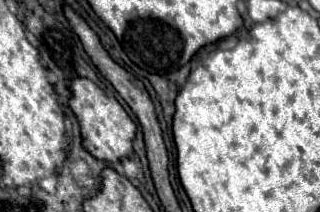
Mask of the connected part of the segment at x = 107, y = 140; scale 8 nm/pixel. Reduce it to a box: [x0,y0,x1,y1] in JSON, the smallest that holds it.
[68,78,136,162]

